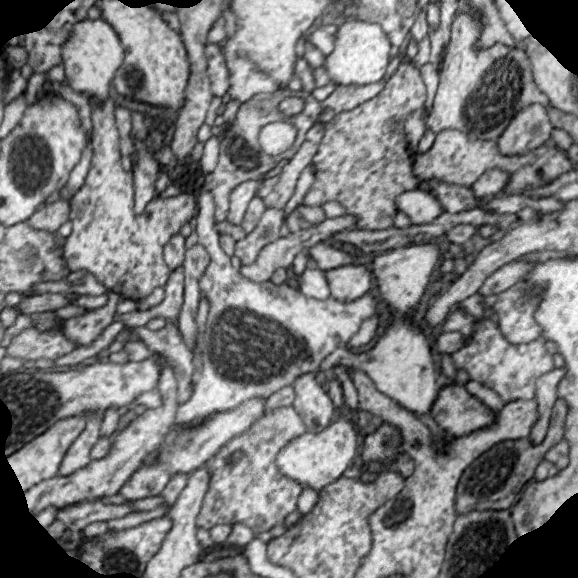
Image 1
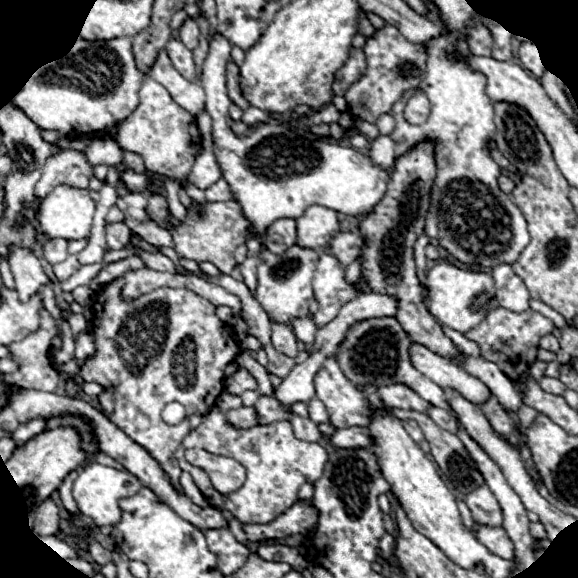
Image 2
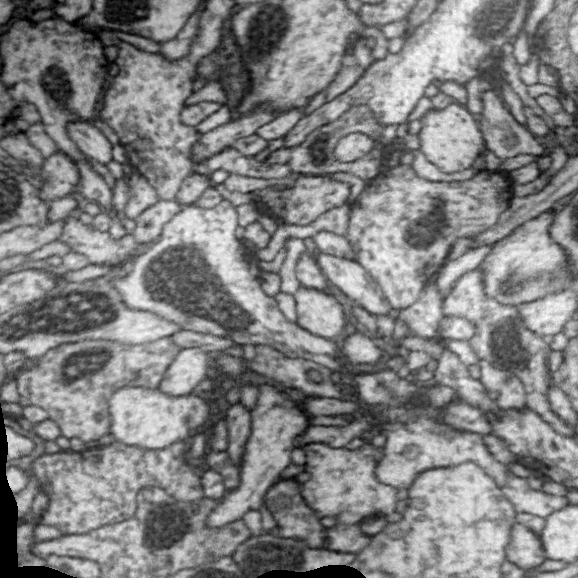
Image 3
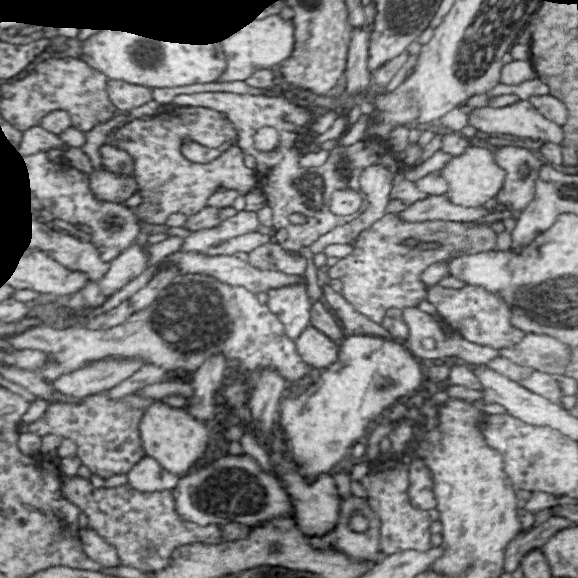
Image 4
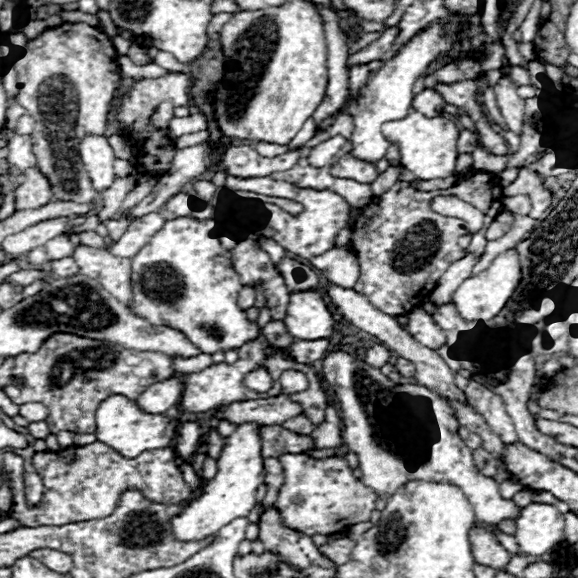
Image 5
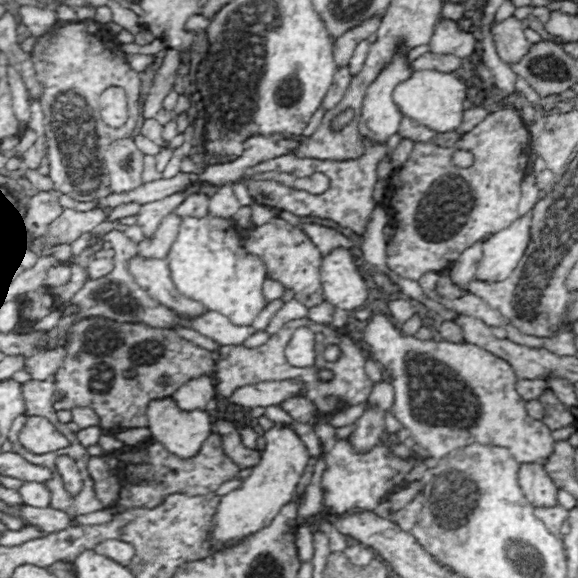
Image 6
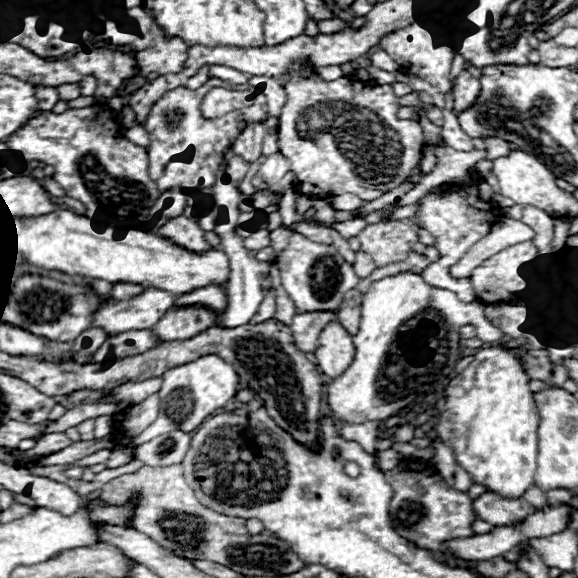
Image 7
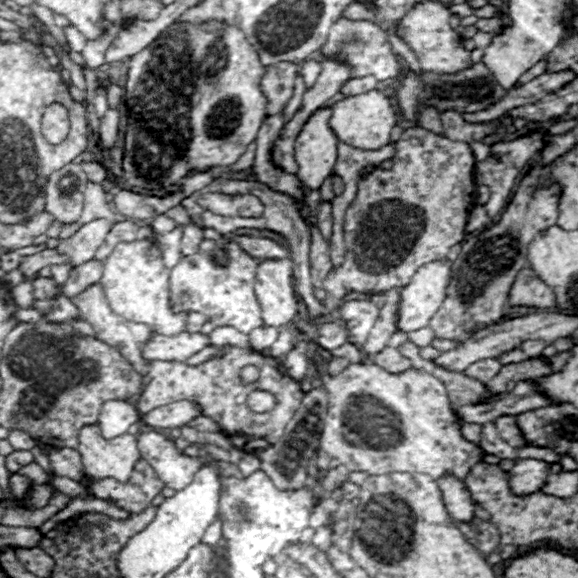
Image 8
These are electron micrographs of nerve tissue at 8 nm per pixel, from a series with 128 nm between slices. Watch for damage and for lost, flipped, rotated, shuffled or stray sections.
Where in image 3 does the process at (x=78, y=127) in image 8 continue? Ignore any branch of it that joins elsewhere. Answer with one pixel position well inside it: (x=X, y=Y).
(x=59, y=69)

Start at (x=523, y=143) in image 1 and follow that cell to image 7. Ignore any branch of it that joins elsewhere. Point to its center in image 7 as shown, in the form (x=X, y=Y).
(x=514, y=319)

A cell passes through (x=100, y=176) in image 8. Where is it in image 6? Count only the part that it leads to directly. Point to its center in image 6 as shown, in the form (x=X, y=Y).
(x=145, y=145)

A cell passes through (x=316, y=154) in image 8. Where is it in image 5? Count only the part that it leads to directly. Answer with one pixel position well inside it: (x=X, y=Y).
(x=388, y=95)

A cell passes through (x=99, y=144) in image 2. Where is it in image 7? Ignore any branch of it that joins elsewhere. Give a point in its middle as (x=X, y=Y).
(x=509, y=233)

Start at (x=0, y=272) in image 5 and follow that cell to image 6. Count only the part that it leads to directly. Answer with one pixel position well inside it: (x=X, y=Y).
(x=57, y=277)

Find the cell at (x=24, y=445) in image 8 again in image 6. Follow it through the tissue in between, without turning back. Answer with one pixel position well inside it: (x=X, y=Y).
(x=86, y=418)

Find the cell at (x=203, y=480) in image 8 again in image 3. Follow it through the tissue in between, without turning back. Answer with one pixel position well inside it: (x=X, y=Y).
(x=277, y=421)

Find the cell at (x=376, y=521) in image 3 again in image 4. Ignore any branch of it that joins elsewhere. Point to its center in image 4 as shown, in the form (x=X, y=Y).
(x=395, y=573)

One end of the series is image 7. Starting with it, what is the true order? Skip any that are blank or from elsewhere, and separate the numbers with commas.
7, 2, 4, 1, 3, 5, 6, 8

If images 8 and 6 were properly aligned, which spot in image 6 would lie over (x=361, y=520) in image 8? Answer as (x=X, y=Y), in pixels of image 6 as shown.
(x=431, y=497)

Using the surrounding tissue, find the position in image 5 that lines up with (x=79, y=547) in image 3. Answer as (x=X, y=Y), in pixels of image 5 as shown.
(x=56, y=544)

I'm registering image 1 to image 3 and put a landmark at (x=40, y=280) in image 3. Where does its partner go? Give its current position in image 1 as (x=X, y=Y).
(x=138, y=432)

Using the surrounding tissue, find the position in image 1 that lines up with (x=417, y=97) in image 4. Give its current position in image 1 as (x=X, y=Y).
(x=272, y=25)

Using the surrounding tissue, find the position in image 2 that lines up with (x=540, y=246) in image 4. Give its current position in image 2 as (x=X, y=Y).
(x=82, y=135)

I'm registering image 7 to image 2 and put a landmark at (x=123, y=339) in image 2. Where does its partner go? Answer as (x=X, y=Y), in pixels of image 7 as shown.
(x=377, y=123)

